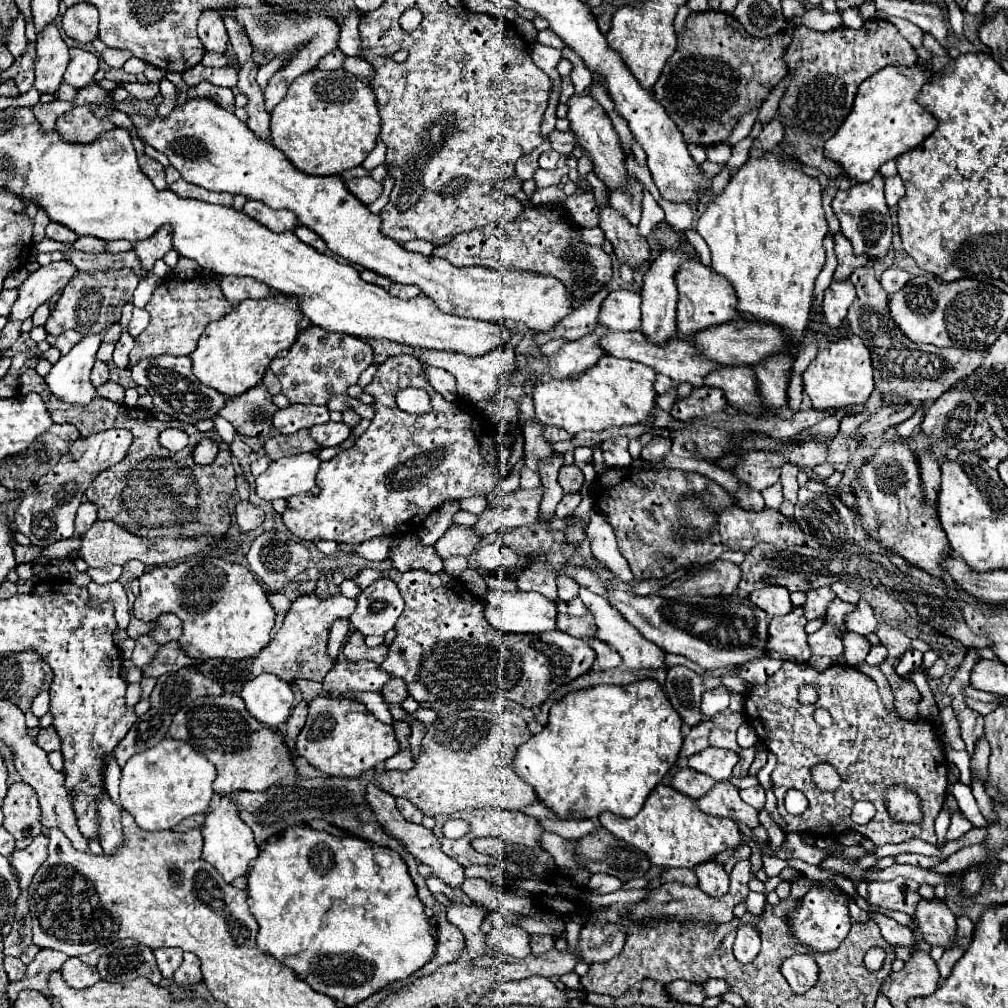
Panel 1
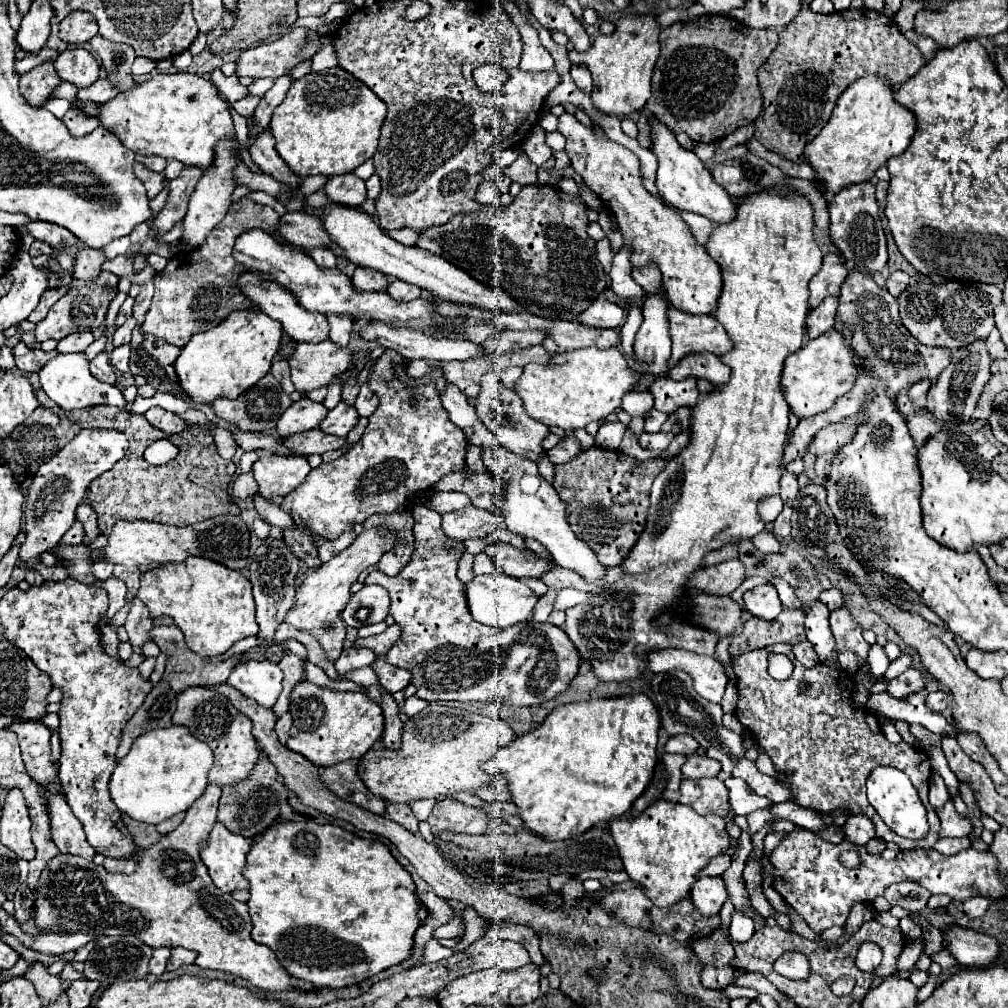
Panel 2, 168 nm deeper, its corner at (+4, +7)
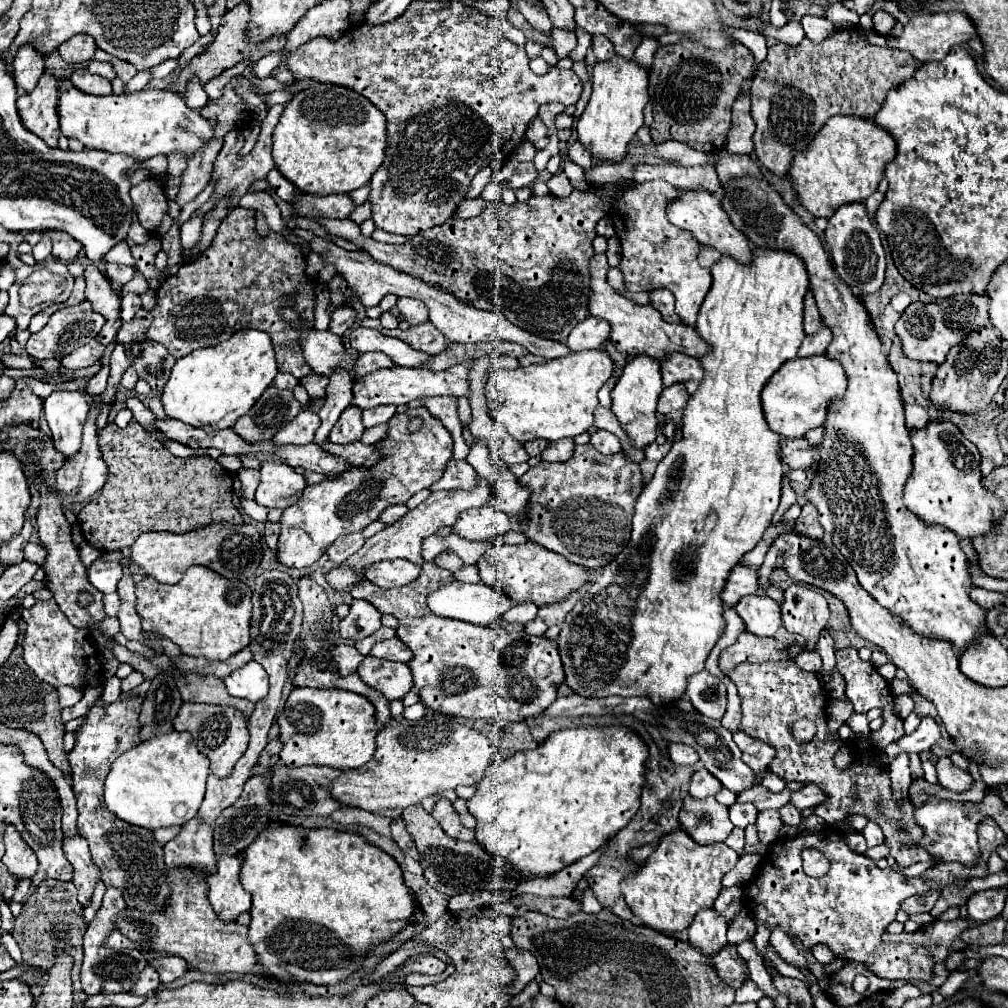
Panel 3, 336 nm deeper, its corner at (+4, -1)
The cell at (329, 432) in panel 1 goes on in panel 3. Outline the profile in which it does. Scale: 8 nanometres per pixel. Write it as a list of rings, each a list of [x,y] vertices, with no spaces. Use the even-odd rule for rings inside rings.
[[[356,406],[346,408],[346,412],[342,412],[342,416],[338,418],[336,426],[330,432],[330,442],[334,444],[350,444],[360,440],[360,436],[364,434],[364,424],[360,418],[362,410]]]

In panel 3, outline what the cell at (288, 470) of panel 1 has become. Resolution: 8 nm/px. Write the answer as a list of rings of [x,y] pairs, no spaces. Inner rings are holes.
[[[264,462],[262,480],[256,490],[256,502],[266,508],[288,508],[302,496],[306,488],[304,476],[284,462]]]

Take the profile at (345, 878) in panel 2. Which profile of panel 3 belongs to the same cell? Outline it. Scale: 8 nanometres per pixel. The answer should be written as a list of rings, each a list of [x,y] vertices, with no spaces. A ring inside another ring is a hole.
[[[290,824],[266,828],[262,834],[258,834],[258,838],[250,844],[250,848],[244,850],[244,860],[242,860],[242,868],[240,868],[240,882],[242,882],[244,890],[252,894],[252,910],[250,910],[252,922],[250,922],[250,928],[248,928],[248,936],[250,936],[250,942],[254,946],[254,952],[258,956],[258,962],[274,978],[278,978],[282,982],[314,982],[314,984],[326,984],[326,986],[342,982],[344,978],[348,978],[352,972],[356,972],[360,968],[360,964],[364,960],[364,954],[370,946],[380,944],[382,940],[394,936],[396,932],[400,932],[406,926],[406,922],[412,916],[412,906],[414,906],[412,892],[404,884],[402,870],[390,854],[386,854],[384,850],[368,844],[356,832],[338,832],[338,830],[332,830],[332,828],[306,830],[306,828],[300,828],[300,826],[290,826]]]

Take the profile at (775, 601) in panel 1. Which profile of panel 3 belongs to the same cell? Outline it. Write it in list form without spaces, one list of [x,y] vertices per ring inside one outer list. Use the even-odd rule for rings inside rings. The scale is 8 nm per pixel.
[[[744,596],[734,610],[742,618],[748,632],[756,636],[774,636],[780,628],[780,604],[768,596]]]

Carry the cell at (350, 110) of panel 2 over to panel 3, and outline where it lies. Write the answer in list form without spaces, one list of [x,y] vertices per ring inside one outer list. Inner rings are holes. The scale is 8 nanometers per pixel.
[[[314,82],[286,104],[272,138],[278,172],[300,192],[316,196],[350,194],[368,184],[384,162],[386,116],[354,90]]]

